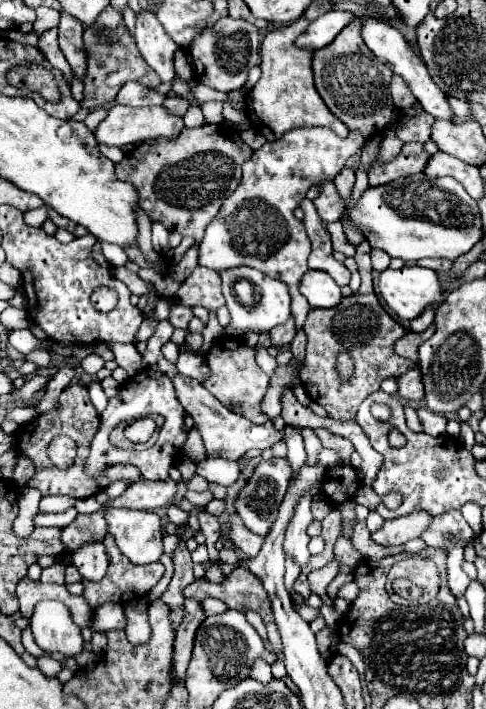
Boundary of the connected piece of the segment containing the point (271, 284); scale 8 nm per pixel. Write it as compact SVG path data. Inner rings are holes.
M229 268L225 272L219 272L221 276L221 288L223 296L227 300L227 308L231 312L231 324L229 332L233 330L249 330L249 328L261 328L261 330L271 330L279 324L283 324L291 316L291 296L287 292L287 286L279 280L273 280L265 276L263 272L255 268ZM249 286L249 292L245 288Z

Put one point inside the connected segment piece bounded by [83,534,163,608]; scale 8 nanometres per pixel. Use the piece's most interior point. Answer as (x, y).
(124, 581)

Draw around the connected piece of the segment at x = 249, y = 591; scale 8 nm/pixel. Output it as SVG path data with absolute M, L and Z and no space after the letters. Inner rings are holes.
M237 566L227 578L223 584L209 584L205 582L203 578L195 580L191 586L187 586L183 590L183 594L187 598L197 598L197 600L205 600L205 598L219 598L223 600L231 610L239 610L239 612L245 612L245 610L253 610L257 612L265 626L267 626L267 640L269 640L269 652L273 654L281 654L281 638L279 638L279 630L277 630L277 624L273 620L273 610L271 610L271 604L269 604L269 596L265 596L265 588L261 584L261 580L257 580L257 576L253 576L251 570L247 570L245 566Z

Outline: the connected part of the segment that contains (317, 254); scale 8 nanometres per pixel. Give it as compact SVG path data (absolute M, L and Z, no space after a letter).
M311 200L301 202L301 210L304 212L303 224L307 228L309 240L311 240L311 256L309 256L309 268L311 270L323 270L327 272L339 286L347 286L351 272L345 268L343 262L337 262L333 258L331 238L329 232L321 226L321 218L315 210Z

